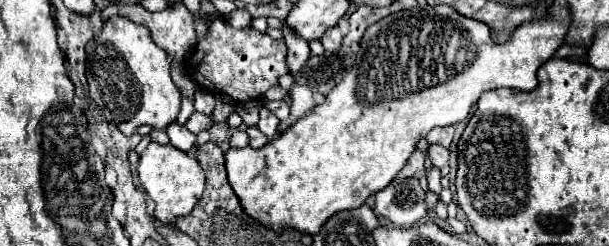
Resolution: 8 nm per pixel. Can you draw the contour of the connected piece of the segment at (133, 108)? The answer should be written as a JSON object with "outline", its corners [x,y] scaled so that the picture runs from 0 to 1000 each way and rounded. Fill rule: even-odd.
{"outline":[[[181,69],[164,142],[141,183],[141,224],[144,386],[164,435],[174,492],[187,500],[204,549],[217,549],[233,508],[269,524],[289,492],[296,378],[279,321],[276,224],[253,183],[243,110],[223,102],[207,69]]]}

